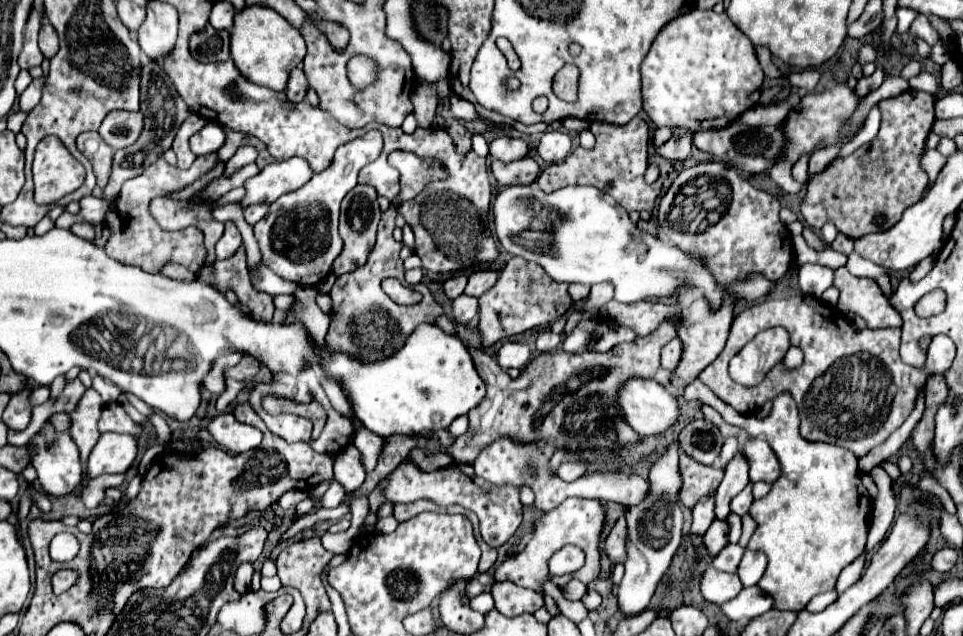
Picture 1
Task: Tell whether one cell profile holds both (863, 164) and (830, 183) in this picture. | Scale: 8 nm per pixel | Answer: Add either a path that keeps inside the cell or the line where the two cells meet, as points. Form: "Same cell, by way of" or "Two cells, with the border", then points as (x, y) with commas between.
Same cell, by way of (845, 173)

